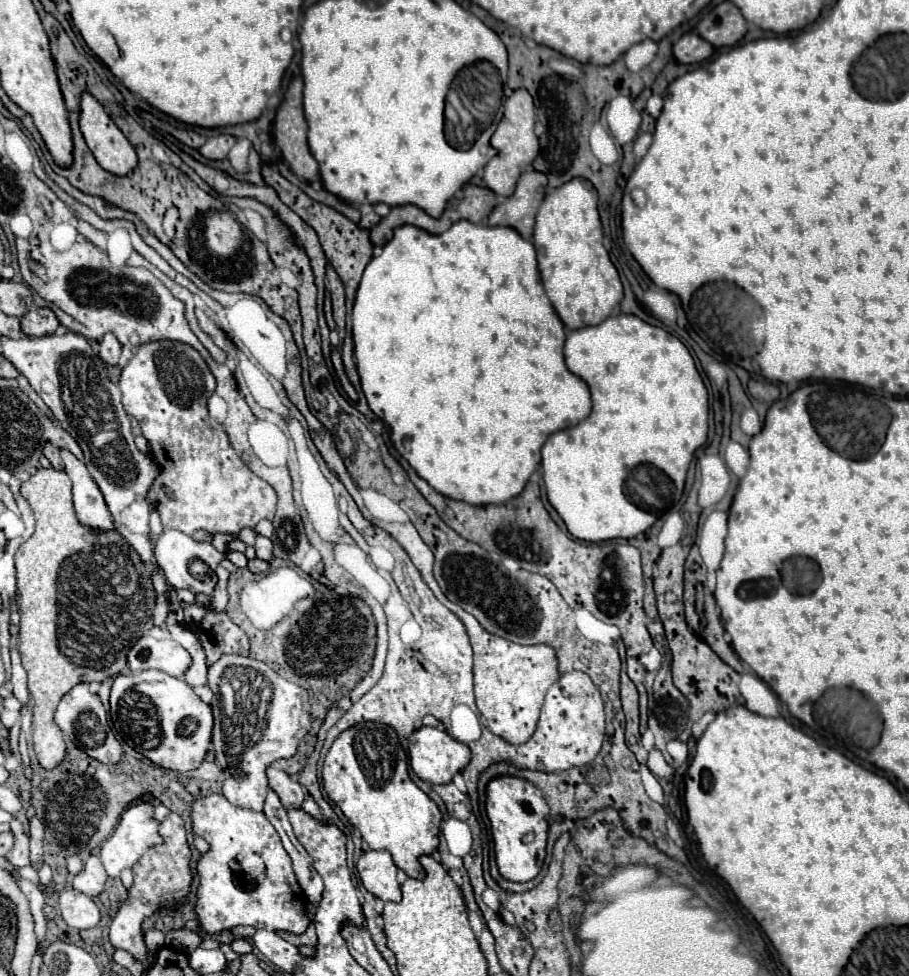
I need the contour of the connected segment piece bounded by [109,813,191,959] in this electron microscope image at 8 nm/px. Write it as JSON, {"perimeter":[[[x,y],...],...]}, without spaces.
{"perimeter":[[[169,813],[159,825],[159,835],[163,837],[163,843],[151,847],[133,865],[133,887],[129,889],[127,901],[119,907],[109,927],[111,945],[115,949],[125,949],[133,953],[137,959],[143,959],[147,953],[145,941],[141,937],[141,923],[145,921],[145,917],[149,917],[161,903],[183,901],[191,885],[191,869],[189,869],[191,851],[189,851],[185,829],[183,829],[183,819],[177,813]]]}

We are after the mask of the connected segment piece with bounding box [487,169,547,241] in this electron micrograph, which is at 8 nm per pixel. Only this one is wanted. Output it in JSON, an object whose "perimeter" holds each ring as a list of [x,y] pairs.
{"perimeter":[[[527,169],[515,187],[515,193],[507,199],[501,199],[503,203],[499,203],[491,211],[487,225],[489,227],[497,227],[497,225],[511,227],[523,239],[529,241],[533,235],[533,219],[535,219],[537,207],[541,205],[545,197],[545,189],[547,189],[545,175],[533,169]]]}

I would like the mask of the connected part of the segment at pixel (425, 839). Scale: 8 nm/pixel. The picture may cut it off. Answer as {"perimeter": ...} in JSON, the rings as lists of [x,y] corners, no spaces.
{"perimeter":[[[359,723],[343,731],[331,745],[325,763],[323,763],[323,787],[327,797],[343,811],[347,821],[359,829],[361,837],[369,843],[371,849],[385,849],[391,853],[395,865],[405,871],[407,877],[423,879],[425,871],[419,863],[421,855],[431,855],[439,845],[439,825],[441,811],[409,777],[407,755],[391,727],[379,723]]]}

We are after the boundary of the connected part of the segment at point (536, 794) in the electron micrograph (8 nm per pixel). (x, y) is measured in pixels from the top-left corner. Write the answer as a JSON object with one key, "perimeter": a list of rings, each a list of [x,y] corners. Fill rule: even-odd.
{"perimeter":[[[499,775],[491,779],[487,785],[485,809],[491,821],[491,833],[493,833],[499,873],[509,881],[521,881],[521,883],[531,881],[541,871],[541,865],[545,859],[549,805],[543,797],[543,791],[525,779],[511,777],[511,775]],[[527,833],[535,833],[533,843],[525,843],[523,837]]]}

